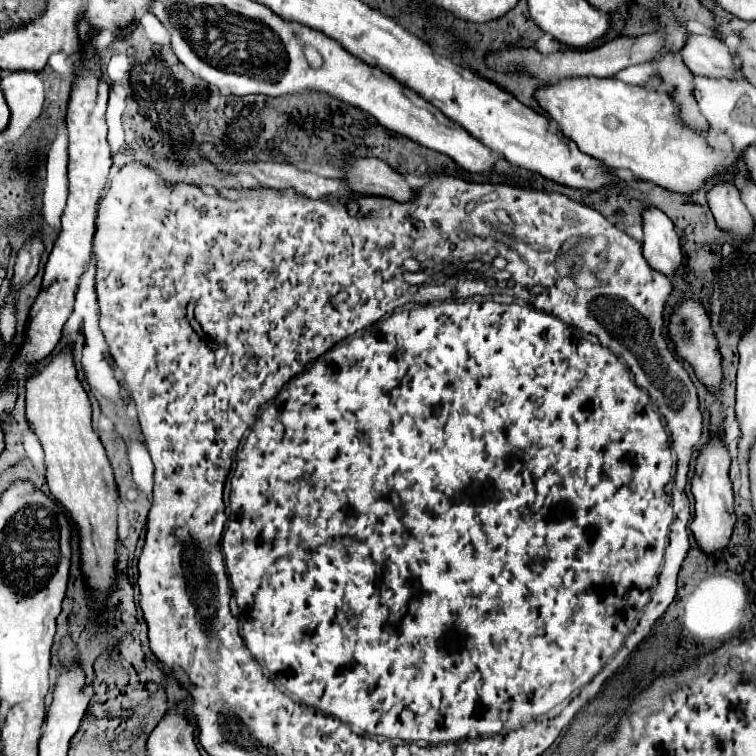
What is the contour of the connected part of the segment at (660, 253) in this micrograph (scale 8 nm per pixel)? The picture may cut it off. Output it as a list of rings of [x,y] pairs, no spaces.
[[[658,209],[644,211],[644,259],[666,277],[674,277],[684,261],[674,223]]]

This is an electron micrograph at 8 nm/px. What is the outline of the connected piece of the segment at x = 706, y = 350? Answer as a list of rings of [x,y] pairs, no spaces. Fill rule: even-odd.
[[[688,299],[688,301],[680,303],[676,313],[670,319],[668,331],[670,331],[670,339],[676,343],[678,355],[682,359],[686,359],[694,367],[696,377],[706,385],[706,389],[710,393],[716,393],[720,389],[720,383],[722,383],[720,353],[718,353],[718,343],[714,339],[714,333],[710,329],[710,317],[704,311],[704,307],[698,301],[694,301],[694,299]]]

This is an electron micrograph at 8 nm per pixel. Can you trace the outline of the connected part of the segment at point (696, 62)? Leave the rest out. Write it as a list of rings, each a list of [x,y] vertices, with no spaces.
[[[692,35],[686,41],[682,55],[688,69],[696,75],[706,75],[714,79],[738,79],[738,75],[742,77],[732,51],[716,37]]]

